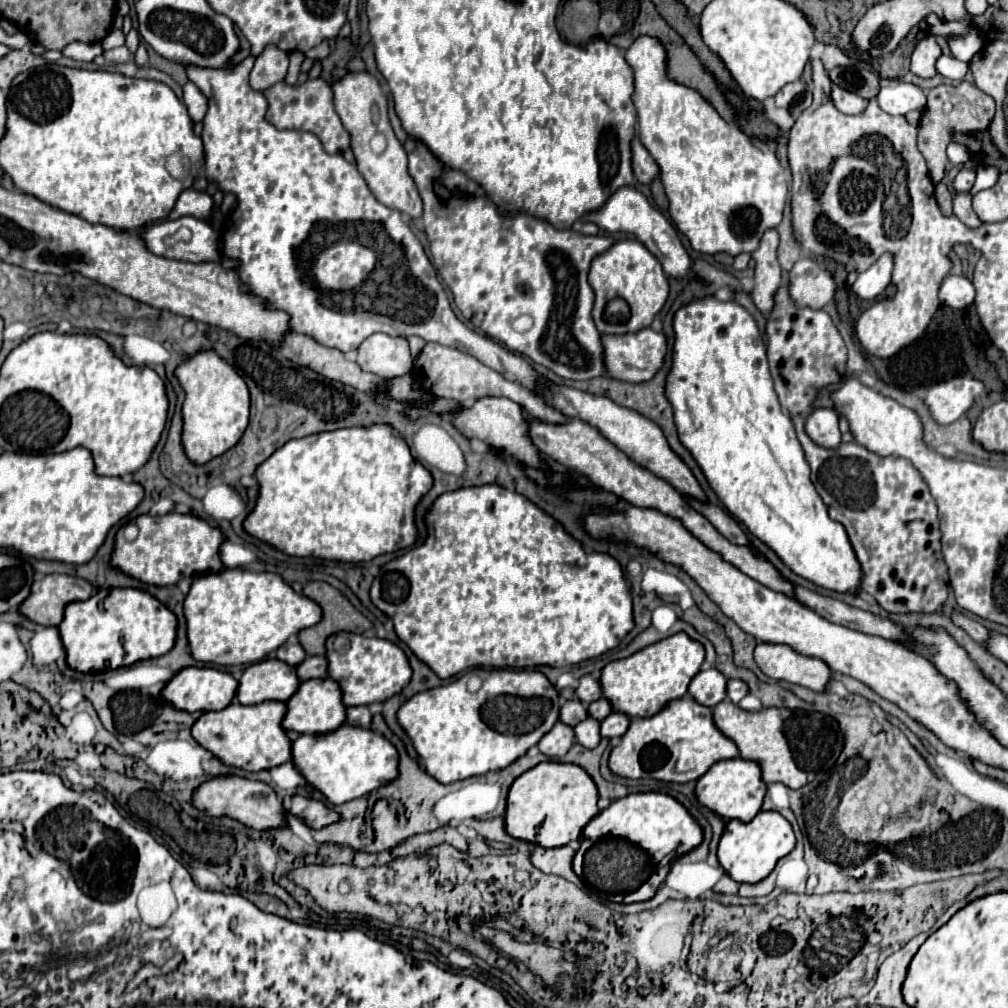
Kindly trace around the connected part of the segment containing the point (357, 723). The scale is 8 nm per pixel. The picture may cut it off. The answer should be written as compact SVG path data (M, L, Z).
M347 707L347 723L353 727L371 727L371 713L367 707Z

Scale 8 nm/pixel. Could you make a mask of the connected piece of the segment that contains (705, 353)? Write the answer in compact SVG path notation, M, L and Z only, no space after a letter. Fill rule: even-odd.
M705 297L679 309L673 327L673 367L667 377L665 393L675 411L679 439L703 469L711 489L729 513L773 549L795 575L829 591L857 595L863 579L861 563L851 547L847 531L829 517L827 505L811 483L809 465L803 457L793 421L775 397L767 367L767 347L755 319L735 301Z

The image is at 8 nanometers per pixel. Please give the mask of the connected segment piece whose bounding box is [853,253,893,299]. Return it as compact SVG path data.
M885 253L875 265L871 265L865 273L859 273L857 281L853 283L853 291L861 299L875 299L879 293L885 291L885 287L891 283L891 255Z

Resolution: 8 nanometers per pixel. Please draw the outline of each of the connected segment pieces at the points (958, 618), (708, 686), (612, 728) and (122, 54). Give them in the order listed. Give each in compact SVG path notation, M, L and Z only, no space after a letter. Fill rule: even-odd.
M953 613L951 619L955 621L955 625L963 627L969 633L969 637L975 639L979 645L987 645L987 641L989 641L989 629L987 627L983 627L981 623L977 623L977 621L961 615L961 613Z
M707 669L699 671L691 683L689 683L689 695L705 707L715 707L719 701L727 697L725 693L727 679L717 671L717 669Z
M611 713L601 721L601 737L613 739L621 737L629 727L629 717L623 713Z
M125 45L123 47L117 47L117 49L111 49L111 51L105 51L103 55L111 63L125 63L125 61L131 61L133 59L133 55L127 51Z

